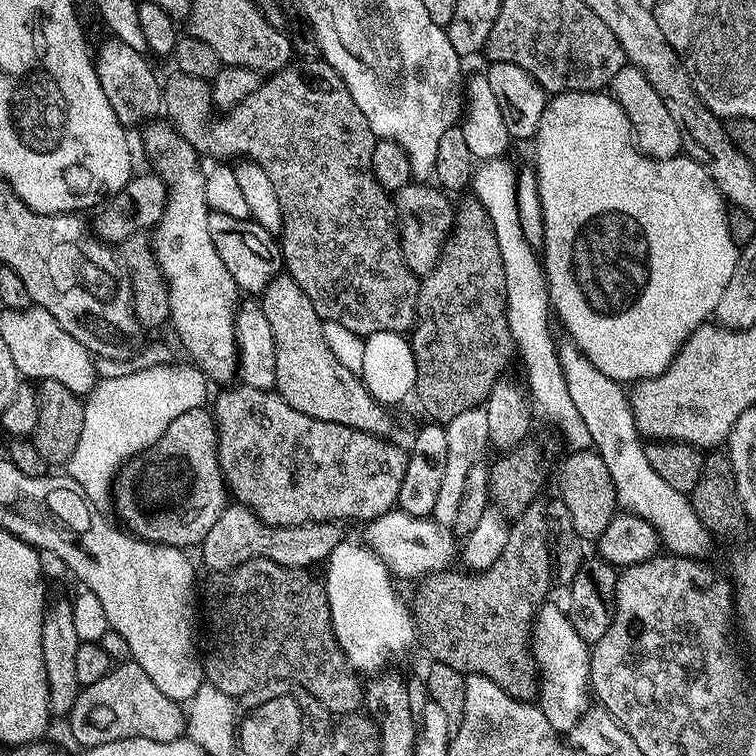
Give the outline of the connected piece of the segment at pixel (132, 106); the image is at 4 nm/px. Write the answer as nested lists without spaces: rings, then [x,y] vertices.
[[[115,38],[108,41],[94,56],[98,82],[102,82],[102,91],[105,92],[110,106],[114,106],[114,114],[118,114],[118,122],[125,126],[143,125],[153,118],[159,117],[162,112],[162,84],[156,80],[156,72],[148,65],[149,57],[145,53],[134,50],[134,46],[126,46],[126,42]]]

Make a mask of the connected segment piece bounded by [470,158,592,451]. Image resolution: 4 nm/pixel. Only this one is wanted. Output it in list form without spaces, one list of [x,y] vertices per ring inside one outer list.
[[[508,158],[499,160],[485,160],[473,171],[470,185],[471,195],[486,210],[490,218],[490,226],[494,226],[494,238],[498,240],[498,251],[502,254],[502,270],[506,270],[506,314],[508,315],[508,329],[512,335],[512,342],[518,356],[521,356],[526,372],[526,383],[529,395],[533,403],[560,428],[560,432],[567,444],[569,451],[580,451],[592,448],[590,430],[575,409],[574,402],[571,401],[570,390],[567,389],[566,378],[562,373],[561,363],[558,361],[556,350],[557,340],[552,338],[552,328],[548,325],[550,320],[550,305],[548,302],[548,283],[544,280],[544,272],[541,261],[535,249],[532,249],[530,242],[526,242],[526,234],[522,234],[522,222],[518,222],[518,194],[516,193],[516,173],[517,169],[512,168]]]

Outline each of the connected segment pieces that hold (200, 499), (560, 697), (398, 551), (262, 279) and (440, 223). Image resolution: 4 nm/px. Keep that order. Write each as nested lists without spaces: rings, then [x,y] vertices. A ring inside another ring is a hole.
[[[202,407],[178,414],[178,418],[174,418],[166,434],[162,434],[156,444],[130,457],[120,467],[112,481],[110,500],[113,505],[116,503],[116,512],[124,519],[123,527],[141,540],[148,540],[151,544],[169,544],[185,550],[191,549],[191,544],[200,546],[230,500],[216,453],[216,426],[211,411]]]
[[[545,602],[540,607],[534,621],[534,635],[532,637],[532,650],[536,654],[538,665],[538,707],[542,714],[546,714],[546,722],[554,726],[554,730],[567,734],[574,730],[574,726],[582,718],[582,714],[590,707],[590,662],[592,654],[590,646],[582,638],[578,638],[578,630],[568,621],[568,613],[553,602]]]
[[[387,512],[376,520],[367,521],[365,528],[368,529],[365,530],[363,539],[368,547],[373,548],[384,559],[384,563],[388,565],[389,571],[396,578],[400,578],[404,568],[408,572],[415,570],[416,552],[412,548],[418,547],[419,544],[421,550],[424,551],[425,569],[423,571],[428,574],[445,571],[451,565],[448,563],[455,556],[457,559],[458,556],[458,540],[454,535],[453,529],[439,524],[437,520],[427,516],[411,516],[405,512],[393,515],[392,512]],[[404,544],[408,549],[404,549]],[[400,560],[405,560],[405,564]]]
[[[209,211],[208,221],[210,242],[214,242],[214,250],[218,250],[218,258],[222,258],[226,270],[230,270],[230,278],[234,278],[237,289],[241,293],[263,294],[272,279],[282,272],[279,239],[250,218],[243,220],[230,214]]]
[[[410,182],[394,194],[394,207],[400,234],[400,249],[406,266],[417,278],[428,276],[440,260],[440,251],[454,223],[454,204],[449,193],[428,182]]]

